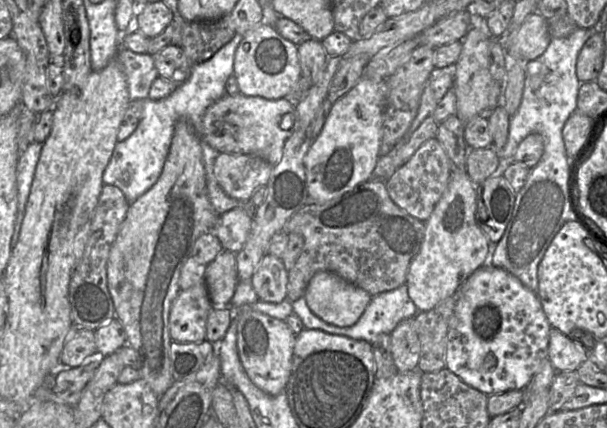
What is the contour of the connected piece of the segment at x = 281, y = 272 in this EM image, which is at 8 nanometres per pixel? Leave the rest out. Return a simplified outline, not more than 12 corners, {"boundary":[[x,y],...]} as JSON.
{"boundary":[[266,253],[251,277],[260,301],[287,298],[288,270]]}

